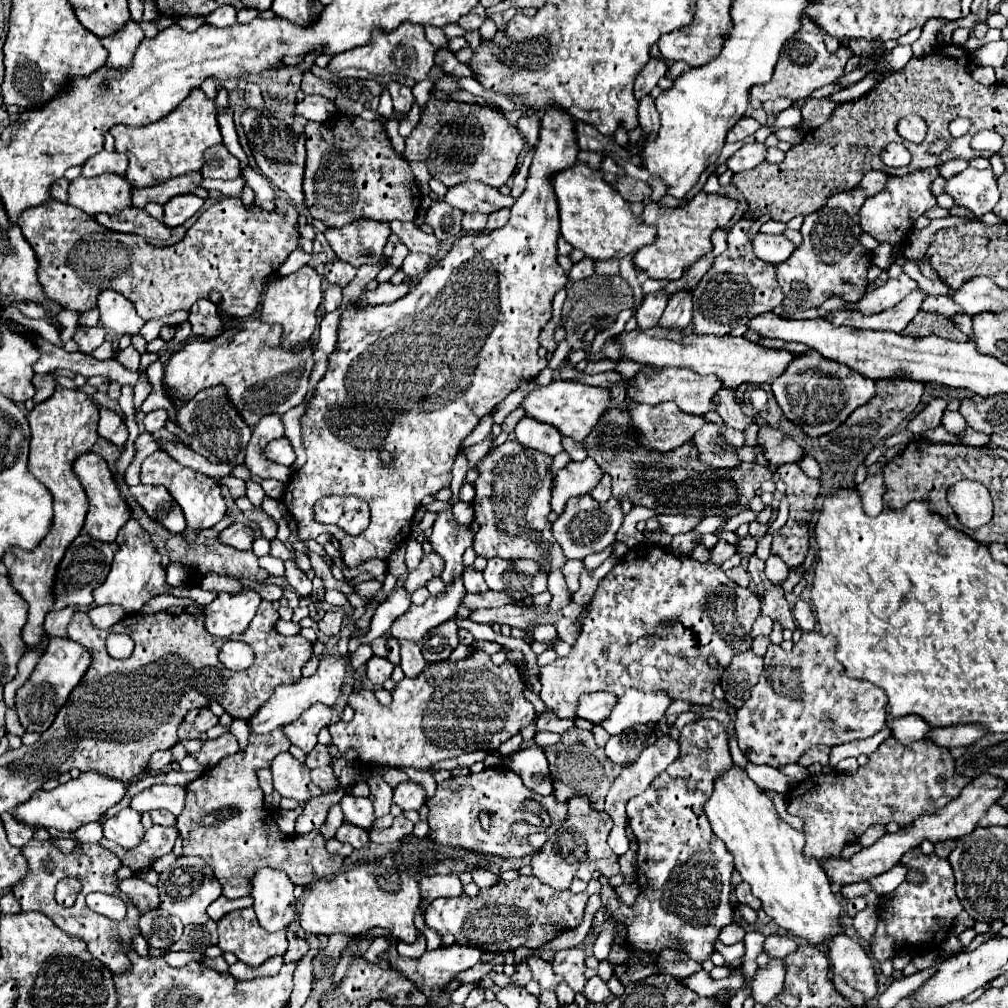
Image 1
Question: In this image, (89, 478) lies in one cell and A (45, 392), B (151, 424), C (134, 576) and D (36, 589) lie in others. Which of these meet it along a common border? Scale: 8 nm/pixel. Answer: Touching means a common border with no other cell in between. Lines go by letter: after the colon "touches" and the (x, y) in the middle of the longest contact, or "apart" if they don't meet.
A: apart
B: apart
C: touches (122, 527)
D: touches (82, 487)

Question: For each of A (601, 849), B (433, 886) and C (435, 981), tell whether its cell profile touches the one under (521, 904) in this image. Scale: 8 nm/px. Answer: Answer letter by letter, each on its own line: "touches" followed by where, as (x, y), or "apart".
A: touches (548, 885)
B: touches (445, 897)
C: touches (463, 942)

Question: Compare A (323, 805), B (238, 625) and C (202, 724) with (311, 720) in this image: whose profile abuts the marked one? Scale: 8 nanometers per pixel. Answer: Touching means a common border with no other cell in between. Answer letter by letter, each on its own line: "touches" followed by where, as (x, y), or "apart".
A: apart
B: apart
C: apart

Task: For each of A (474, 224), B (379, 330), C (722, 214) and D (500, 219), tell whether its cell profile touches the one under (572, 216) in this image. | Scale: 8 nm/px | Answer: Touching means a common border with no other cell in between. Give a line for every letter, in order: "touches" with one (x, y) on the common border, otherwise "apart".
A: apart
B: touches (556, 197)
C: touches (654, 237)
D: apart

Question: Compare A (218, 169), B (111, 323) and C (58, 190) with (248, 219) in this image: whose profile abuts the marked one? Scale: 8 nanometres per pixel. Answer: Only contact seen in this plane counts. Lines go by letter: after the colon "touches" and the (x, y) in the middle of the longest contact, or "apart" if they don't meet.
A: apart
B: touches (122, 296)
C: touches (60, 201)

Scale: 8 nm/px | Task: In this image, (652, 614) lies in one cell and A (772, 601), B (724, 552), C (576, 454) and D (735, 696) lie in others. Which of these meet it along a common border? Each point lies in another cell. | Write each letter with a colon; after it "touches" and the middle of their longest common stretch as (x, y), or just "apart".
A: touches (760, 603)
B: touches (714, 564)
C: apart
D: touches (730, 662)

